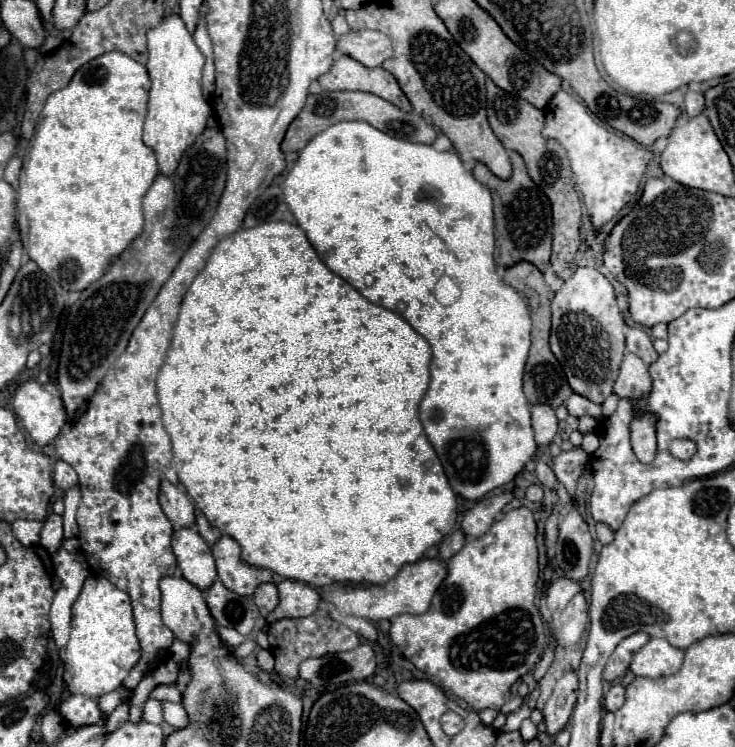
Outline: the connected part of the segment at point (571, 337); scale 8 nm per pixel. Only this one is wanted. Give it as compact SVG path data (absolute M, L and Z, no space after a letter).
M577 268L551 302L551 352L563 364L563 372L573 392L603 404L613 394L613 384L625 356L625 322L617 308L611 282L595 268Z

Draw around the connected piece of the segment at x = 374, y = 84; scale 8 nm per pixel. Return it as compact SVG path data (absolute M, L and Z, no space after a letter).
M341 54L331 70L319 78L319 84L333 92L333 90L361 90L383 100L395 104L397 108L411 112L411 104L403 90L399 88L397 80L385 68L365 68L351 56Z

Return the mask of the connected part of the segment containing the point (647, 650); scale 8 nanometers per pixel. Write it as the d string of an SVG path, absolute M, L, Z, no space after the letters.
M651 638L631 662L631 672L645 678L661 678L675 674L683 664L683 650L673 648L665 638Z

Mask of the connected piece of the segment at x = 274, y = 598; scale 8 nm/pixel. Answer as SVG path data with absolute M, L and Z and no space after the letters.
M261 584L257 590L255 590L255 604L259 608L259 612L263 616L271 614L277 604L279 604L279 592L277 592L277 586L275 584Z

